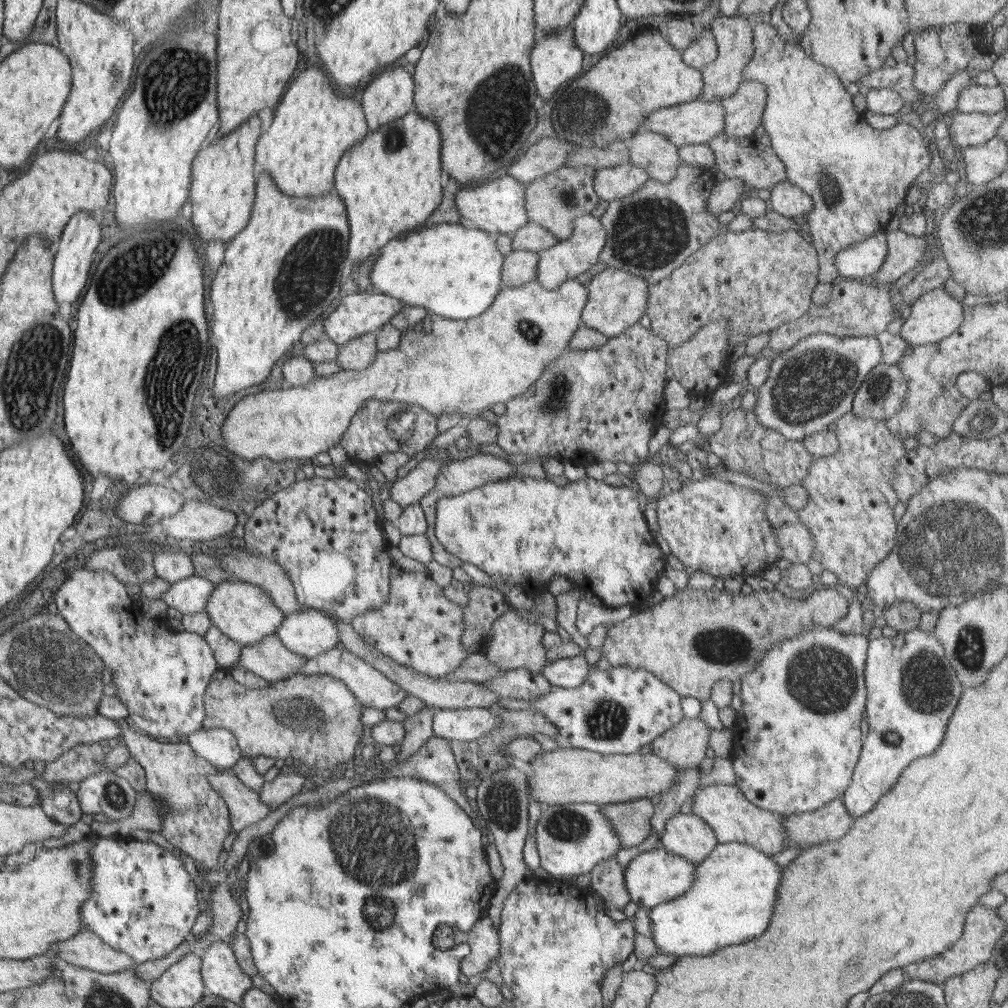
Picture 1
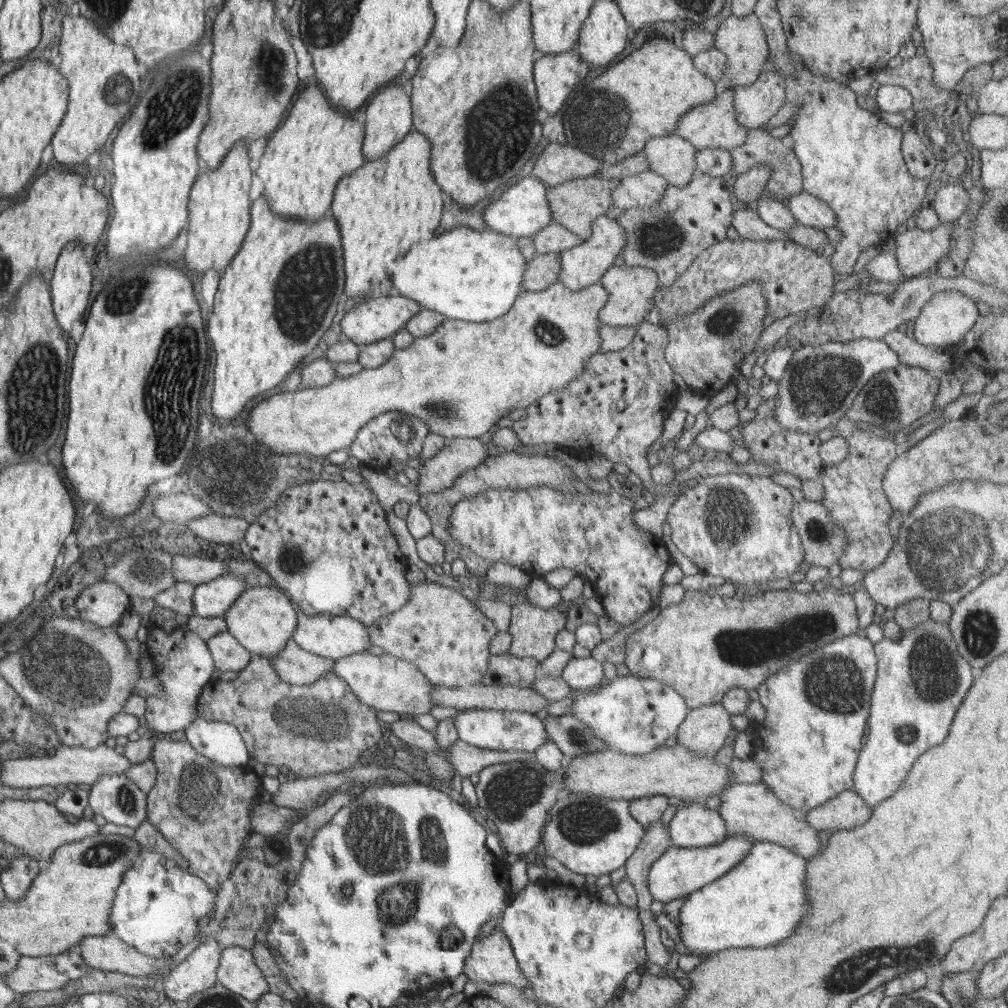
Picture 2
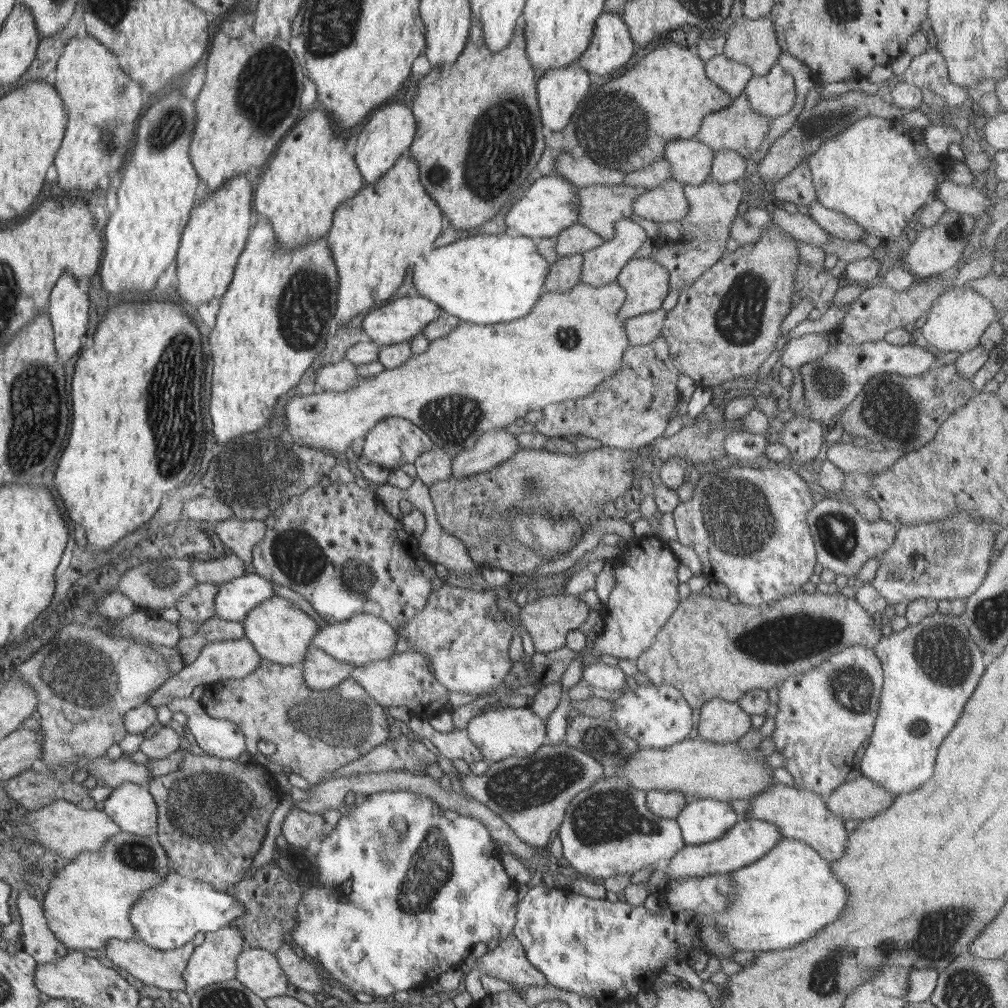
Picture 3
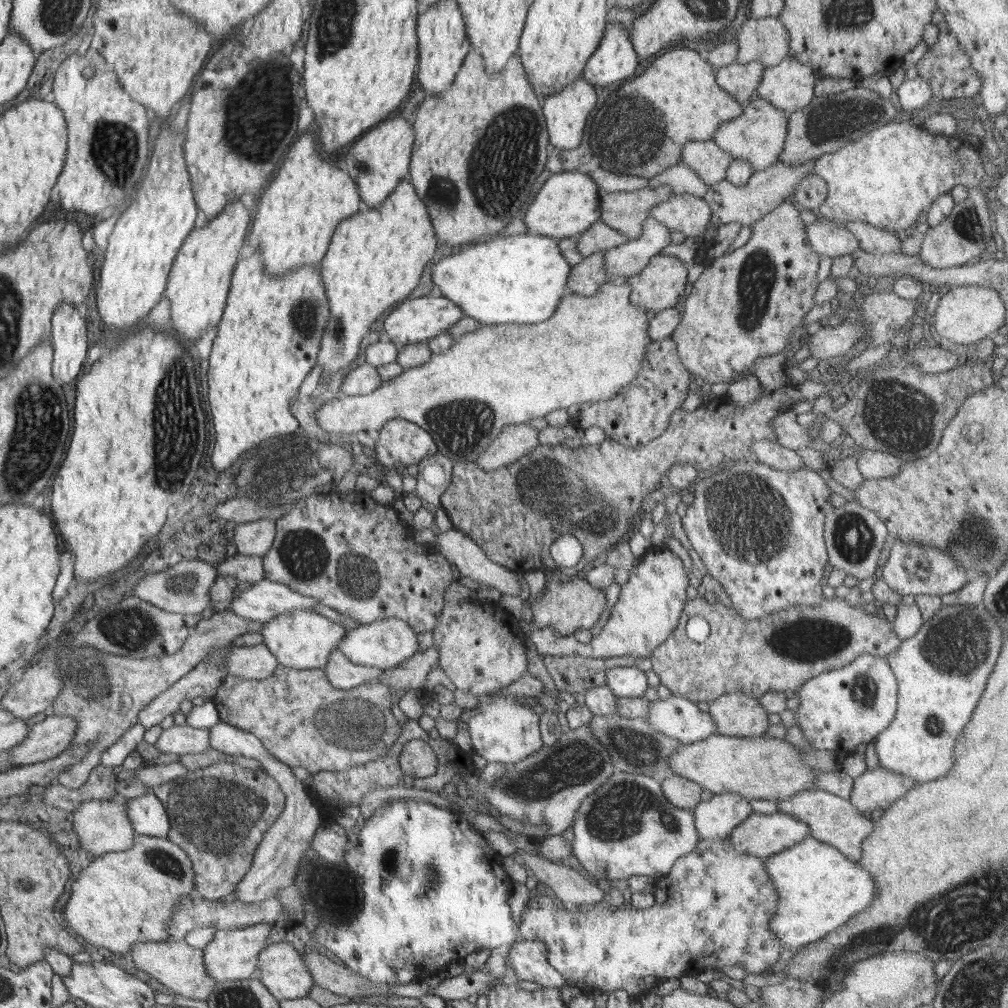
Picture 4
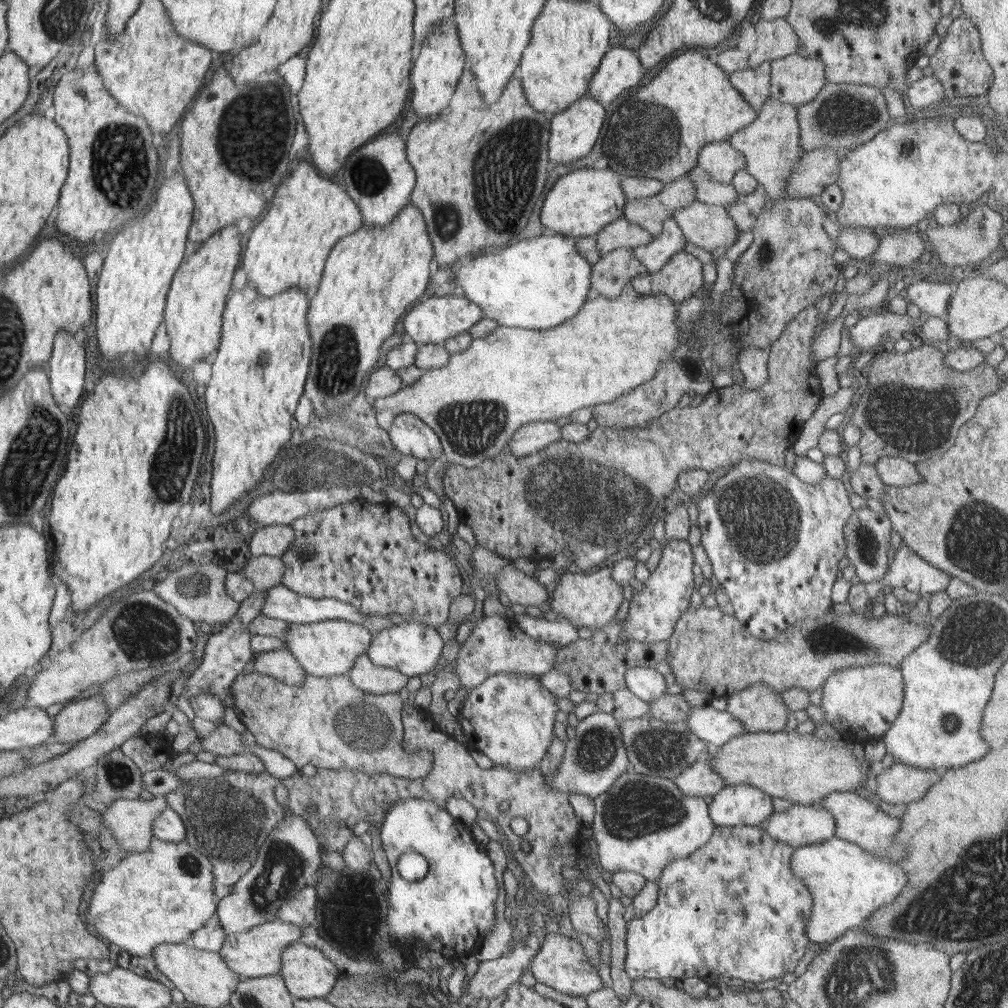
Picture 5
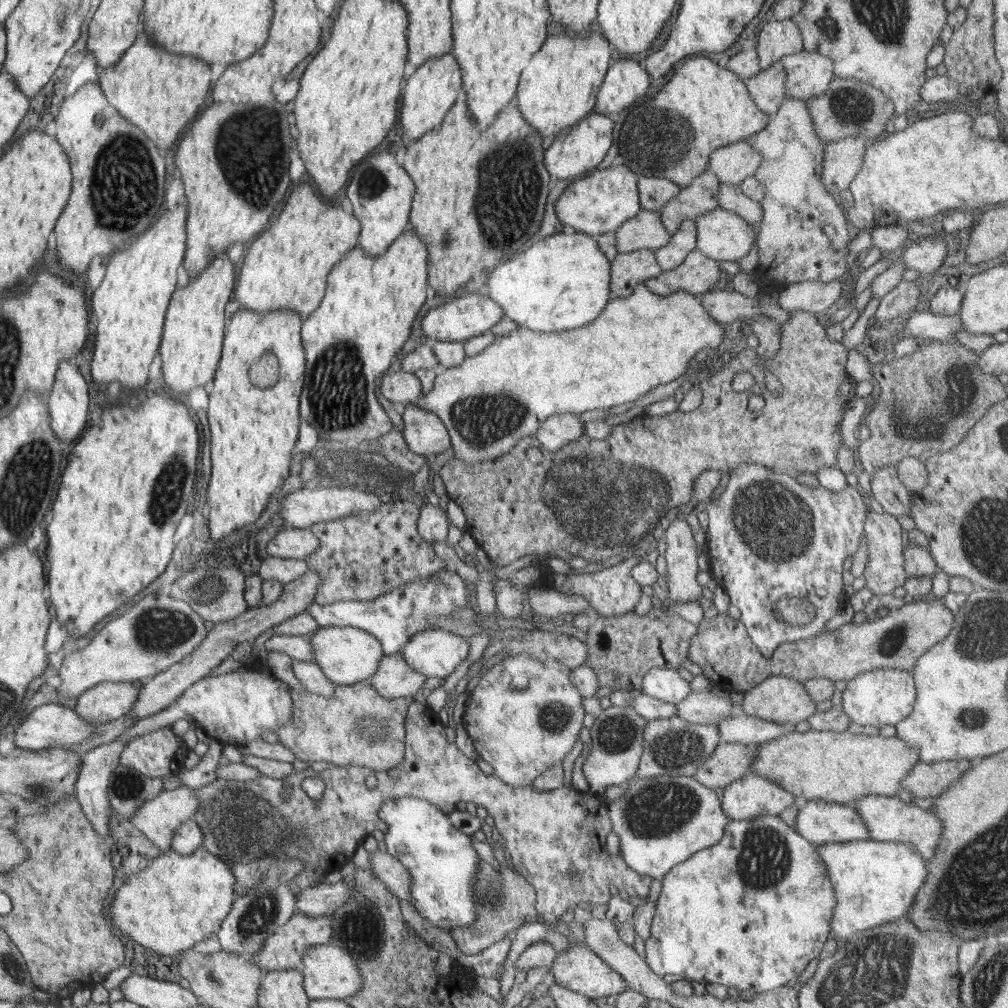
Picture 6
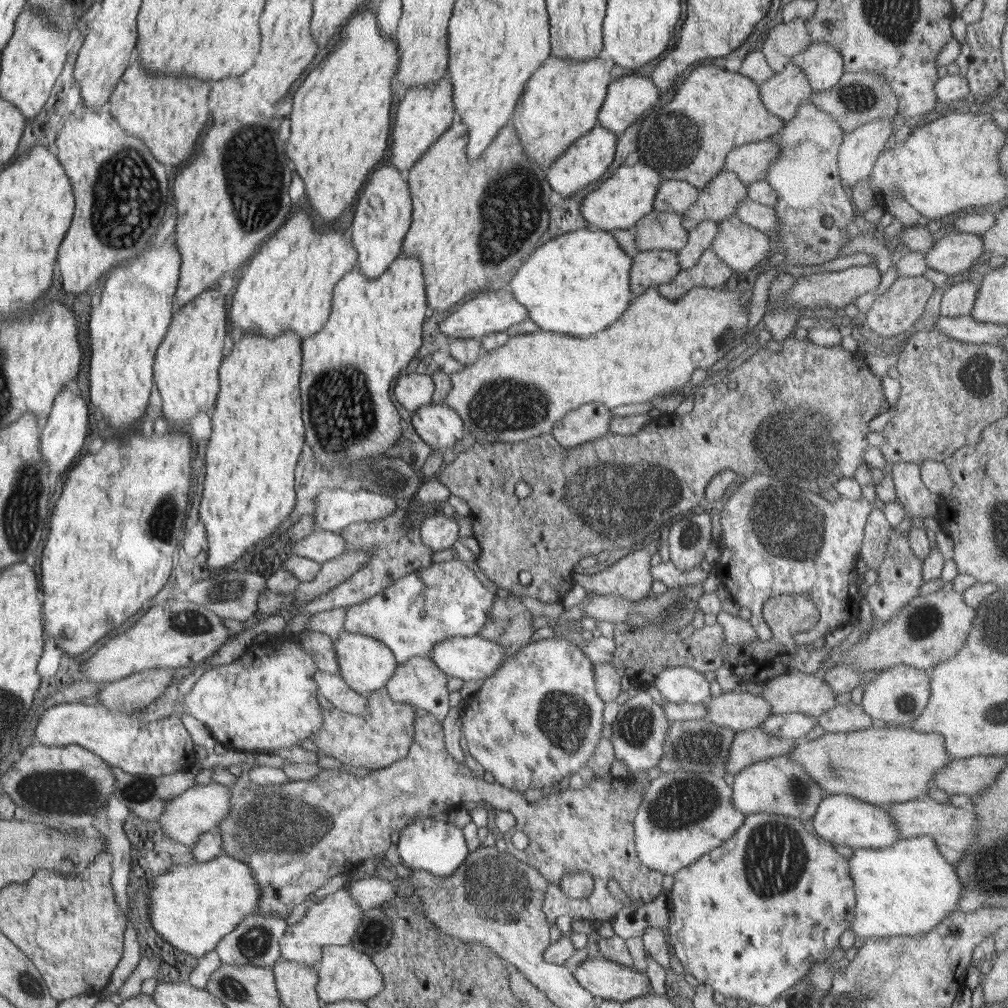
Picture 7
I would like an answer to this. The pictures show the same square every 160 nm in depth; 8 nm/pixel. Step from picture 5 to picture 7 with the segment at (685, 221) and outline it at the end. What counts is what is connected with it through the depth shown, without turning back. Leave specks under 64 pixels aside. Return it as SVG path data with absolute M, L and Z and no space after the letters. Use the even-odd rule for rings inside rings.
M734 214L718 224L712 252L732 271L751 276L752 271L773 254L773 241L766 233L744 224Z

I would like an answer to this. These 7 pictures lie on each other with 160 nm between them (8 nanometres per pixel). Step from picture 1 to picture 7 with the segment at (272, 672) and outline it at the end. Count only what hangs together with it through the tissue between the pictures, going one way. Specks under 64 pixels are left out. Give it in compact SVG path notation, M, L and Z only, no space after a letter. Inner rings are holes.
M416 656L409 662L398 663L393 678L387 682L386 690L391 696L390 700L414 706L415 710L432 715L438 723L443 724L448 715L448 678L432 659Z

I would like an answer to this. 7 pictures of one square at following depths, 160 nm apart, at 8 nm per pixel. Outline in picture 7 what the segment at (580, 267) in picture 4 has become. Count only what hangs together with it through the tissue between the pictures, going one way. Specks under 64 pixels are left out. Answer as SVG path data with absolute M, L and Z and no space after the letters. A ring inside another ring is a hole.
M656 249L638 252L630 267L630 292L638 297L658 284L670 282L680 272L678 251Z

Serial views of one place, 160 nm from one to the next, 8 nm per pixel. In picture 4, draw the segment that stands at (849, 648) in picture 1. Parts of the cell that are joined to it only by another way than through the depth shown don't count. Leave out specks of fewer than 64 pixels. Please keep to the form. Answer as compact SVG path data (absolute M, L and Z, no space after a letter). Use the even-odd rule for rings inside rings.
M860 654L850 664L812 677L801 689L798 710L794 710L800 728L813 751L834 751L838 760L854 753L859 744L875 740L896 715L898 685L885 657Z

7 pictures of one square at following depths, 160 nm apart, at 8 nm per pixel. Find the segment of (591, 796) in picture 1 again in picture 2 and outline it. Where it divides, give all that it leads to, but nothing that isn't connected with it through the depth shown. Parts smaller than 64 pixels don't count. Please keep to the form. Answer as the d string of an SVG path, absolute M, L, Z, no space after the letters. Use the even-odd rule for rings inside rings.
M682 746L656 748L646 755L628 755L605 749L598 753L566 757L562 764L564 770L564 790L570 793L610 797L618 800L664 795L678 797L688 803L706 801L710 796L734 784L730 782L728 766L716 762L716 754L702 755L690 752Z

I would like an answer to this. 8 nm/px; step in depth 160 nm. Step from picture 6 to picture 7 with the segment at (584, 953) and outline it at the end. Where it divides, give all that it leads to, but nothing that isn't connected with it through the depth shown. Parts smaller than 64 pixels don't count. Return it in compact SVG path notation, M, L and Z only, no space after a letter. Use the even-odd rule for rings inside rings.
M602 956L586 959L573 975L584 990L604 1000L623 1003L653 993L646 972L609 961Z

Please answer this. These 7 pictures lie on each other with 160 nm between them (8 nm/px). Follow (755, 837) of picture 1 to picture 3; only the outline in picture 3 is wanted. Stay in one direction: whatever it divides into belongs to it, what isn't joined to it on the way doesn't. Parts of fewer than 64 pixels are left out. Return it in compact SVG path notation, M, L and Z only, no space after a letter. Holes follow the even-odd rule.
M782 783L772 784L758 796L750 798L752 809L748 809L746 819L770 821L780 829L783 839L792 839L808 844L827 861L834 861L844 856L848 847L848 830L842 817L835 815L826 804L826 798L812 791L798 790Z

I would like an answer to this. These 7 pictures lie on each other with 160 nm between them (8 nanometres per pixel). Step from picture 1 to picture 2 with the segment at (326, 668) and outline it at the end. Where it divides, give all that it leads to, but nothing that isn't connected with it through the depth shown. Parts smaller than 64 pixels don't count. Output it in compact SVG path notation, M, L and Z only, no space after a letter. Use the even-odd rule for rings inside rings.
M364 651L338 658L331 674L346 680L360 700L377 711L424 715L429 714L435 705L432 702L434 684L431 680L417 667L417 664L392 655L380 656Z

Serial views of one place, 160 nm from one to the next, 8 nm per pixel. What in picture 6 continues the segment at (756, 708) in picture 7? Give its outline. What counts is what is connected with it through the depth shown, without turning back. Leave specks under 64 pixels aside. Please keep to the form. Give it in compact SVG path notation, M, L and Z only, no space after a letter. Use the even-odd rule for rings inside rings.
M710 691L691 692L684 701L673 704L676 720L682 723L715 724L722 719L742 713L740 706L733 708L730 696L717 696Z

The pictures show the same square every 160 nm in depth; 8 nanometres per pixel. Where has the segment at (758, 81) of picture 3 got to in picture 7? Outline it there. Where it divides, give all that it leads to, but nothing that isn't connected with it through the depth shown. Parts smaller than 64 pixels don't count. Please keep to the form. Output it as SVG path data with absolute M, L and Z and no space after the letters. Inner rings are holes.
M824 40L811 43L804 52L793 56L791 62L804 71L814 92L827 92L844 73L843 56Z

